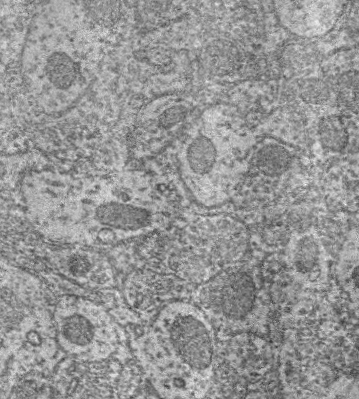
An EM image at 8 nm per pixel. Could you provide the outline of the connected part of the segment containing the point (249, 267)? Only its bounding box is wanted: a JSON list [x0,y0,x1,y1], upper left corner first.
[190,227,287,342]

